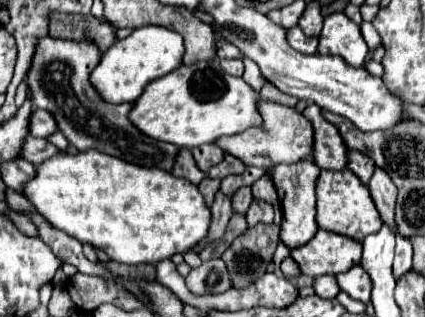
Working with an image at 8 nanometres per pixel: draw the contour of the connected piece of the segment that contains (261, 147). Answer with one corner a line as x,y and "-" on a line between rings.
264,99
258,101
258,111
264,119
262,129
250,129
250,131
232,135
232,137
218,139
216,145
222,151
244,161
244,165
262,167
264,171
276,165
282,165
282,163
298,163
312,155
312,125
302,113
298,113
294,107
284,107
278,103
264,101

